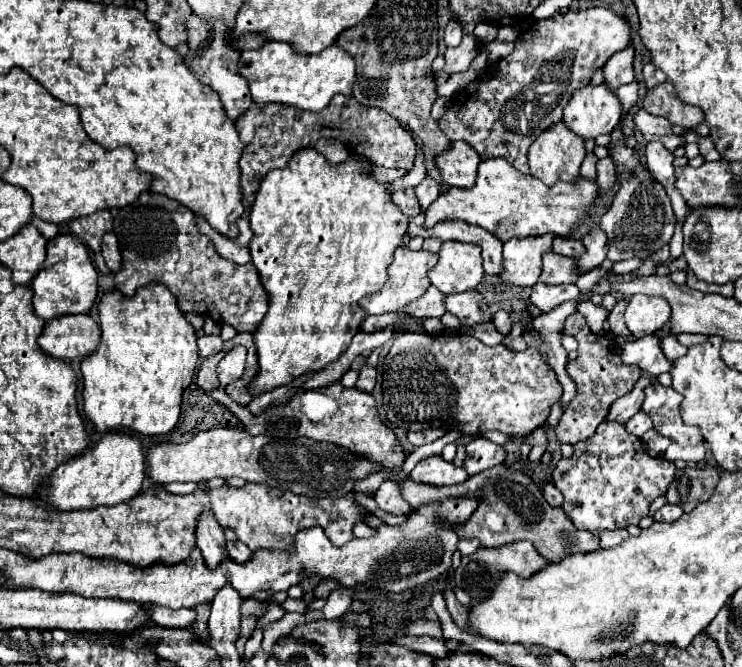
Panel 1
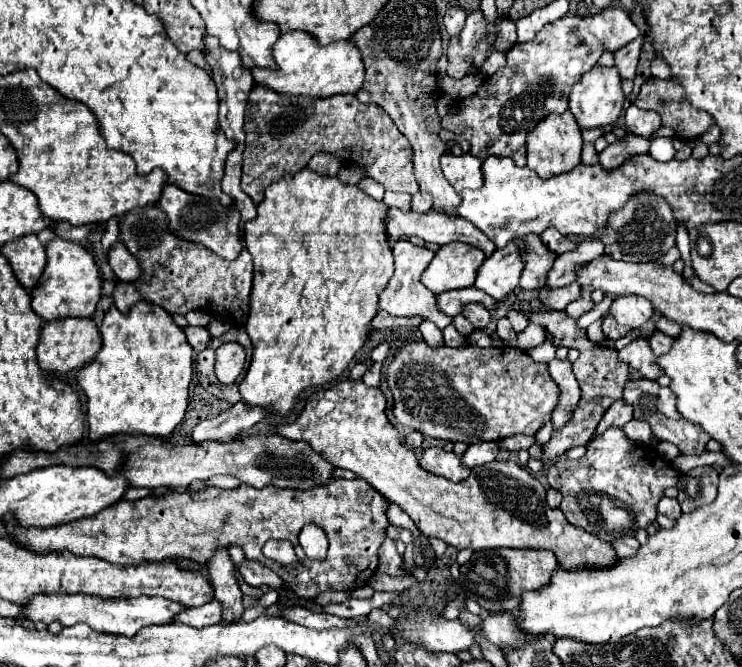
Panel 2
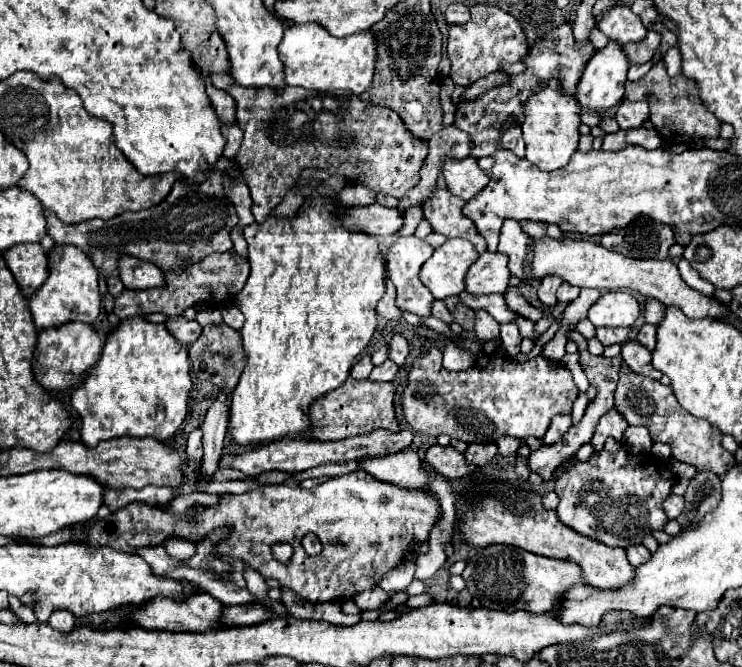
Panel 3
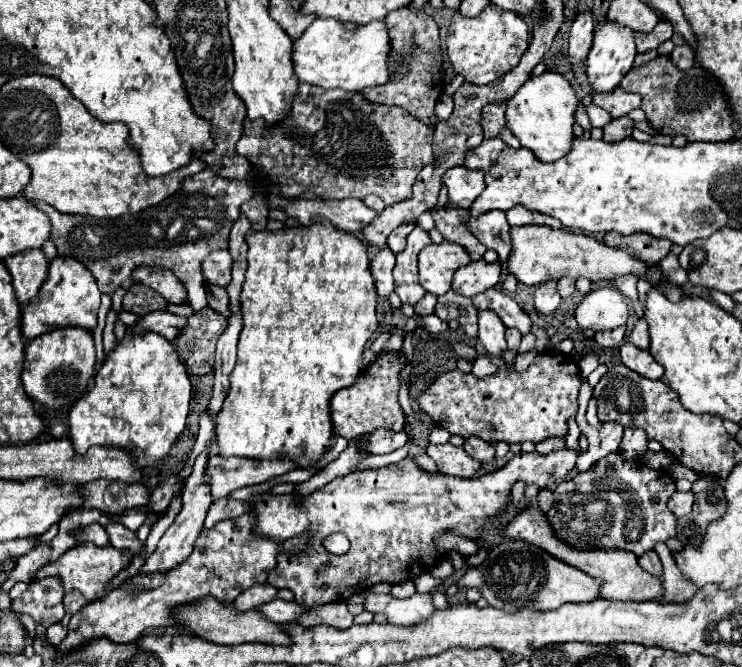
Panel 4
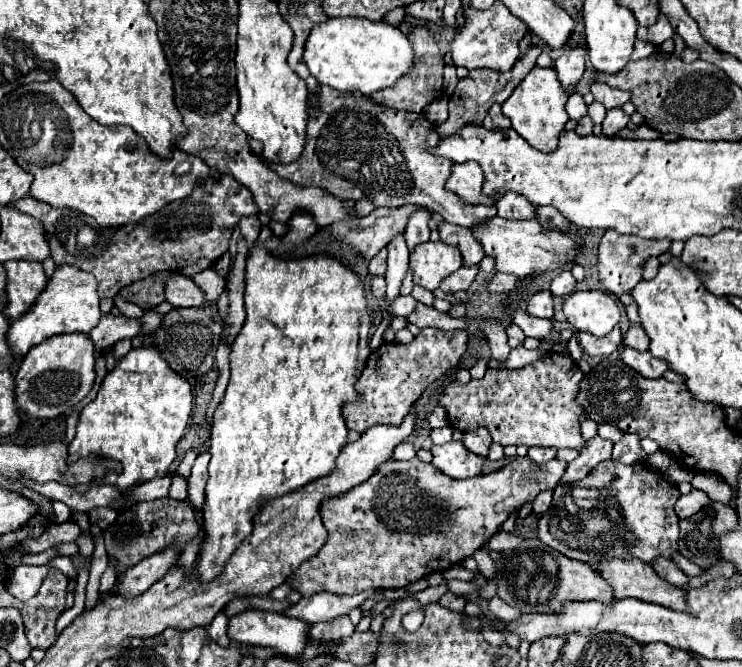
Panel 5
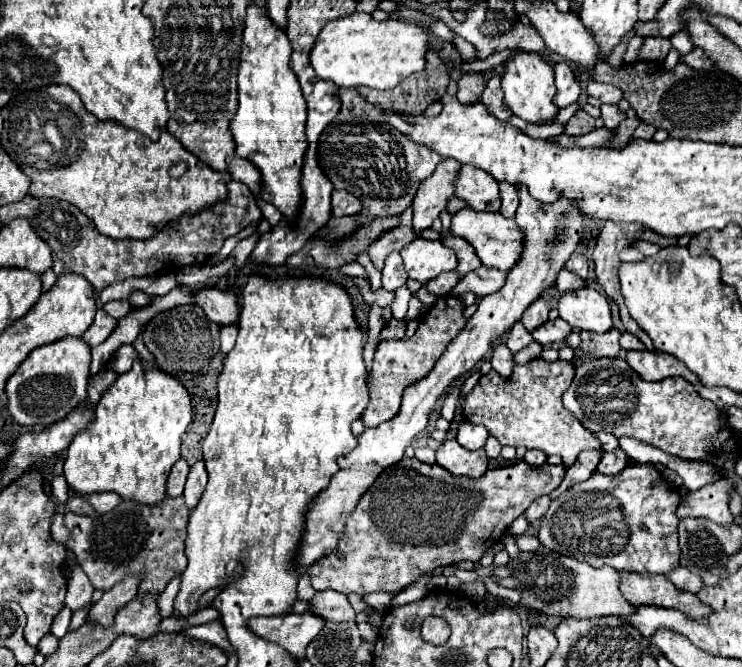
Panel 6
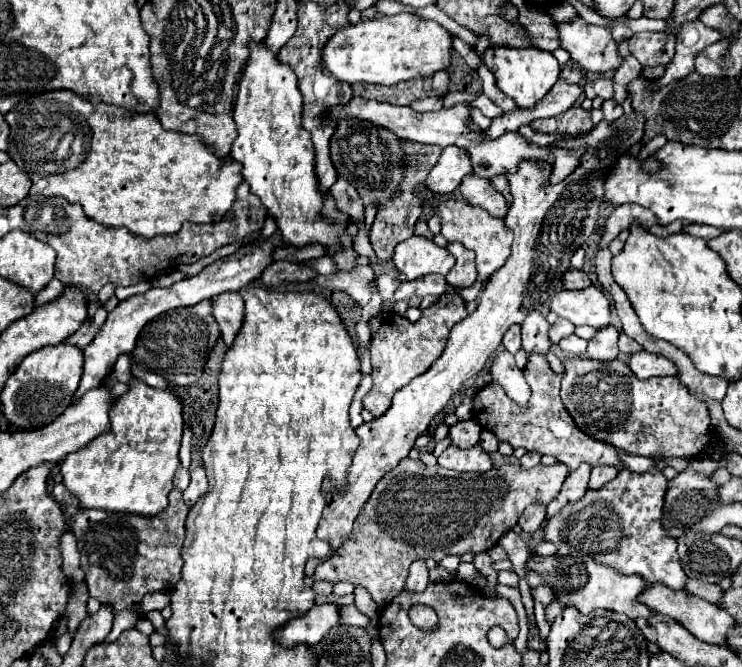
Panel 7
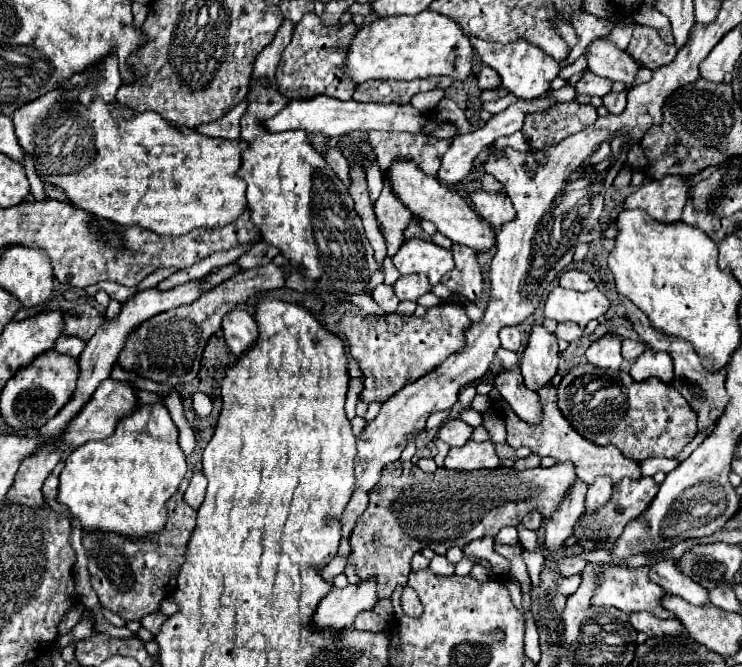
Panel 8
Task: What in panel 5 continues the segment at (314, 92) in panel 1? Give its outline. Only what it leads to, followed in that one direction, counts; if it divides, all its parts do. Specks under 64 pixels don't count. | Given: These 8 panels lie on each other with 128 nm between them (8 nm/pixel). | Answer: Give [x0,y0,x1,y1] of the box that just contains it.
[304,18,414,96]

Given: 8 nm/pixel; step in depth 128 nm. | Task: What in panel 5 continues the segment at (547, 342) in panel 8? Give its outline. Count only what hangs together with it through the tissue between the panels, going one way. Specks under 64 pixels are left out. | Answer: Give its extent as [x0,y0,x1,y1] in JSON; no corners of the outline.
[528,290,552,318]

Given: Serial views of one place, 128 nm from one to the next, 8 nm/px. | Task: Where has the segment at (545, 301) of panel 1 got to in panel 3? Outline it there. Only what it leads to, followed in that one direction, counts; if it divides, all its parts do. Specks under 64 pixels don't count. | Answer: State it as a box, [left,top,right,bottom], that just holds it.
[558,282,580,302]

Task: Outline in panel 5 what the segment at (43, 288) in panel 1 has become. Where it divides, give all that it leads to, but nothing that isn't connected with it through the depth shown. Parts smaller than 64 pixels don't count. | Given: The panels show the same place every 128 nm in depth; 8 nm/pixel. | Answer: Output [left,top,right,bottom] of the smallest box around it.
[8,266,102,360]

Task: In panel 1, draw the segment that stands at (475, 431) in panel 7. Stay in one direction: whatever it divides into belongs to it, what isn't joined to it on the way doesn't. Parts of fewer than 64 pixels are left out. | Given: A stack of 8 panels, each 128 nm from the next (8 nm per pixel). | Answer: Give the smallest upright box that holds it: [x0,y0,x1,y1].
[464,438,506,476]

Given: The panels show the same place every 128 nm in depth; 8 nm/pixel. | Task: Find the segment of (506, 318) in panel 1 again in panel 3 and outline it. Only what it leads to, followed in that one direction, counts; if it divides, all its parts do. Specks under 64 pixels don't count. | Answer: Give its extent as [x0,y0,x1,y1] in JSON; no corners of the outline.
[500,324,520,356]

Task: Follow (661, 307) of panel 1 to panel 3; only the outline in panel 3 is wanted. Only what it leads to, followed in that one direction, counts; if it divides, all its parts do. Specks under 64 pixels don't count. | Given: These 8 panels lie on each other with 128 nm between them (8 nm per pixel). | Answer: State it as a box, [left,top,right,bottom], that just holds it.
[588,290,640,326]

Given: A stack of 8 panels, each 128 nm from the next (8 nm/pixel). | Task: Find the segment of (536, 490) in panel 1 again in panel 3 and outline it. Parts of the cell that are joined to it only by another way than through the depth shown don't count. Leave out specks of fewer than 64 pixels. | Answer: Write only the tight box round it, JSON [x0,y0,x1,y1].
[304,378,634,590]

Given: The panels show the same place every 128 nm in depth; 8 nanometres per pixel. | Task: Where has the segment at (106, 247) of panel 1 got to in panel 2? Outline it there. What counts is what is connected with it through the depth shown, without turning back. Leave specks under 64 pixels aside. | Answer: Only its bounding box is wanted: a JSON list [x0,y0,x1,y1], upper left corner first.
[108,242,140,282]

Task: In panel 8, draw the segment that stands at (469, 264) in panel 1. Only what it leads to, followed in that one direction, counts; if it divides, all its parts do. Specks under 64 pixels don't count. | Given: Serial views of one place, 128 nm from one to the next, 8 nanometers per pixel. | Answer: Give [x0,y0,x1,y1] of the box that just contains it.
[392,238,454,286]

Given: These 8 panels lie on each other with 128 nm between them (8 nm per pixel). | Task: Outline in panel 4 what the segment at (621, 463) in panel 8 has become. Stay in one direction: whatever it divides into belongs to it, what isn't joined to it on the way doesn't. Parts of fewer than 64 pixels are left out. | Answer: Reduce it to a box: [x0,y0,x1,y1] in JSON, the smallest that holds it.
[418,350,580,442]

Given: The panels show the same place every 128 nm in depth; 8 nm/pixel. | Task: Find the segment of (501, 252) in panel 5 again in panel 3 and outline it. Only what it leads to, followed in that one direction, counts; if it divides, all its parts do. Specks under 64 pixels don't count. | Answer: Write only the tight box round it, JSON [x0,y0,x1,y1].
[524,238,726,318]

